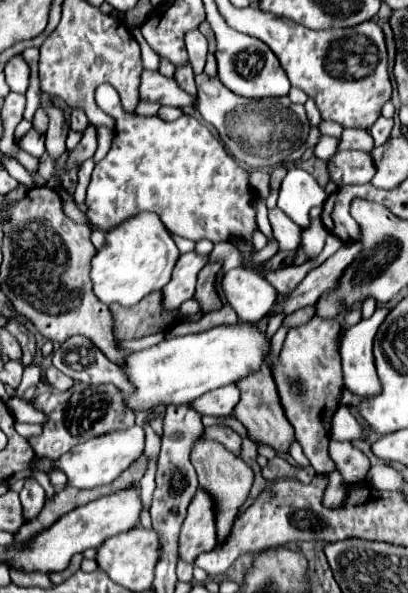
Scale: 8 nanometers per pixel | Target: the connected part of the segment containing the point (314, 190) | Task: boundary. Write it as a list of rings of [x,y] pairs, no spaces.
[[[289,169],[279,187],[277,207],[287,213],[297,225],[307,229],[309,211],[315,205],[323,205],[327,193],[319,183],[303,169]]]

